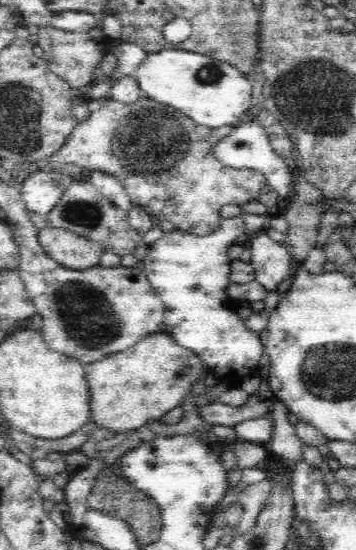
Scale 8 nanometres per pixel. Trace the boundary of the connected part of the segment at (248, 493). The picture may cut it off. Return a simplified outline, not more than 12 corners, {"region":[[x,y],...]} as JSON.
{"region":[[265,479],[237,496],[243,505],[238,532],[251,531],[273,492]]}

